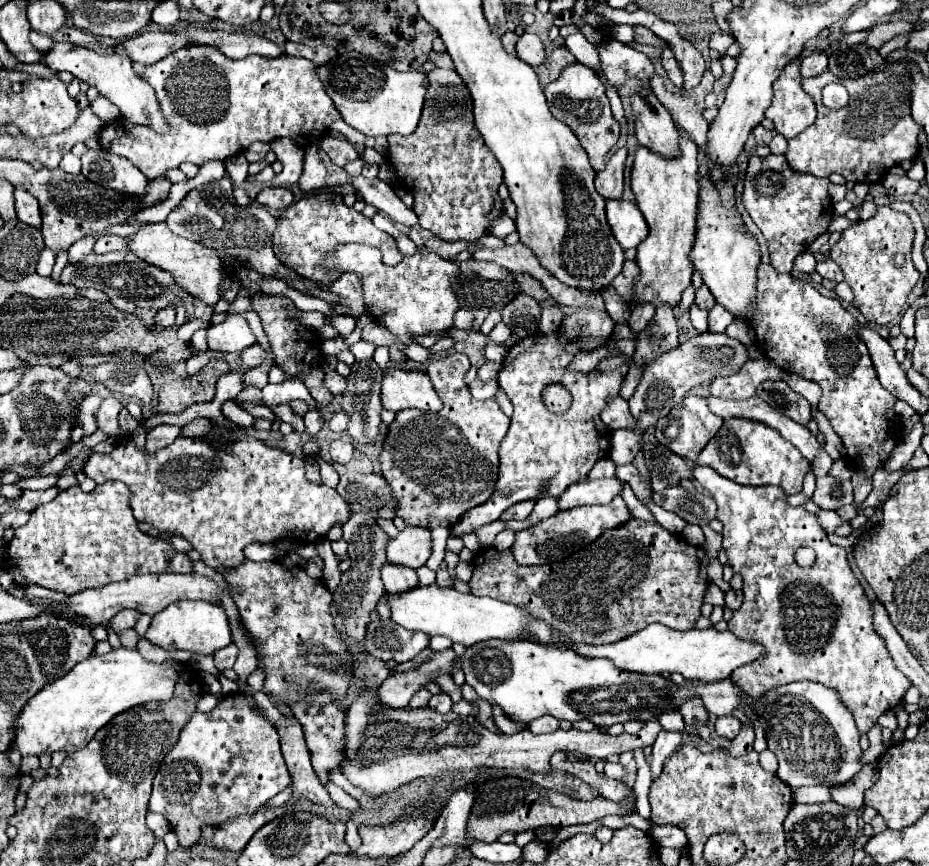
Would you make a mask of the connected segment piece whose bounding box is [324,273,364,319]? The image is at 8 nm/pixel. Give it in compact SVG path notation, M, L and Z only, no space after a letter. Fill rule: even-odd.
M344 273L334 283L324 285L328 291L332 291L338 297L338 305L348 307L352 317L360 317L364 313L364 301L362 301L362 283L358 275Z

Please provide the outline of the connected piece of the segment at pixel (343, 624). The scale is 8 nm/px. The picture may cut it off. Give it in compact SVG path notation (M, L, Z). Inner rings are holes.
M354 513L348 523L342 527L344 529L344 539L348 541L348 555L352 559L352 567L342 573L342 581L338 589L334 591L334 601L332 601L332 617L336 629L342 633L342 637L350 635L358 639L358 651L364 651L362 639L366 625L370 623L370 613L376 609L378 599L384 595L384 585L380 579L380 567L386 563L386 545L390 537L386 531L376 523L376 519L370 513Z

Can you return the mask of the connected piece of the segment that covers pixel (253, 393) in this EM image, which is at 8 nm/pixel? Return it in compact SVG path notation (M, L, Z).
M248 385L248 387L246 387L246 389L244 389L244 391L242 391L234 401L236 401L236 403L240 403L240 401L260 403L260 393L262 393L262 391L260 391L256 385Z

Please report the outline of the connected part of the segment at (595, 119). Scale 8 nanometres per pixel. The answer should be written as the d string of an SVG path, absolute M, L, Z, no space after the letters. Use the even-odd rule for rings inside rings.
M574 63L574 65L568 65L556 81L548 83L544 93L546 93L552 115L574 131L580 145L588 153L590 165L596 171L602 171L604 159L606 159L608 151L616 145L618 135L620 135L620 127L610 111L610 101L604 93L602 81L596 77L596 73L592 69L588 69L580 63Z

